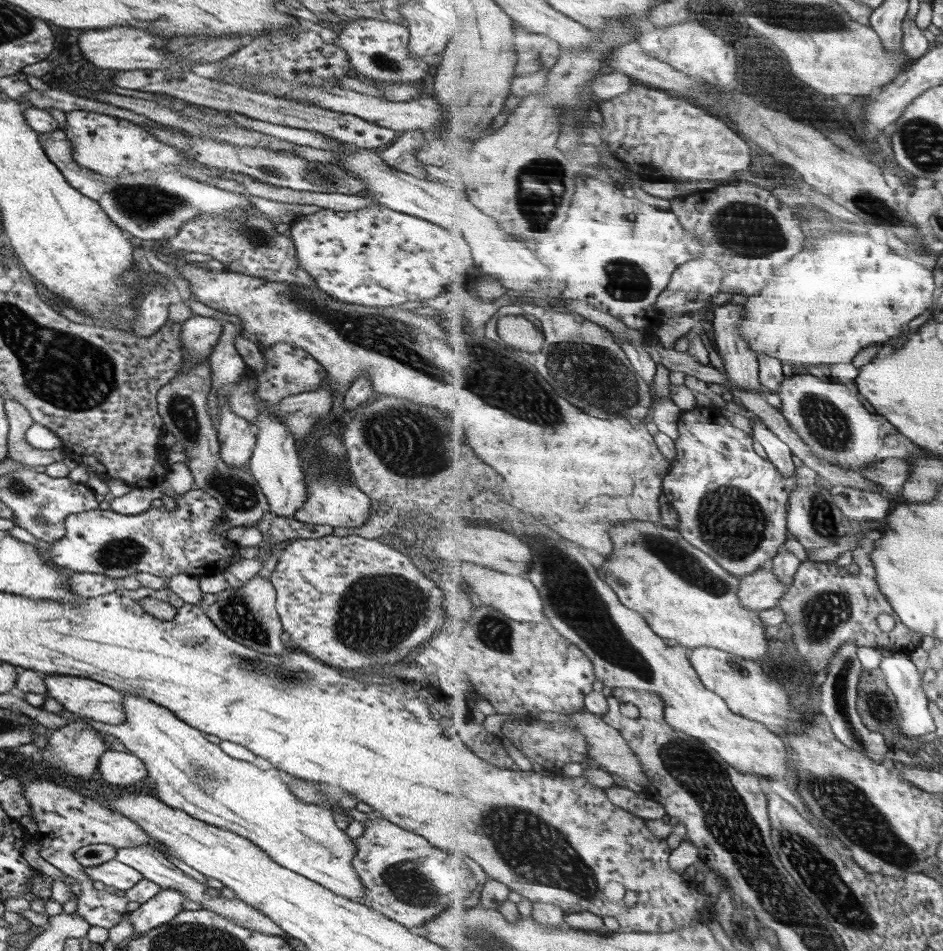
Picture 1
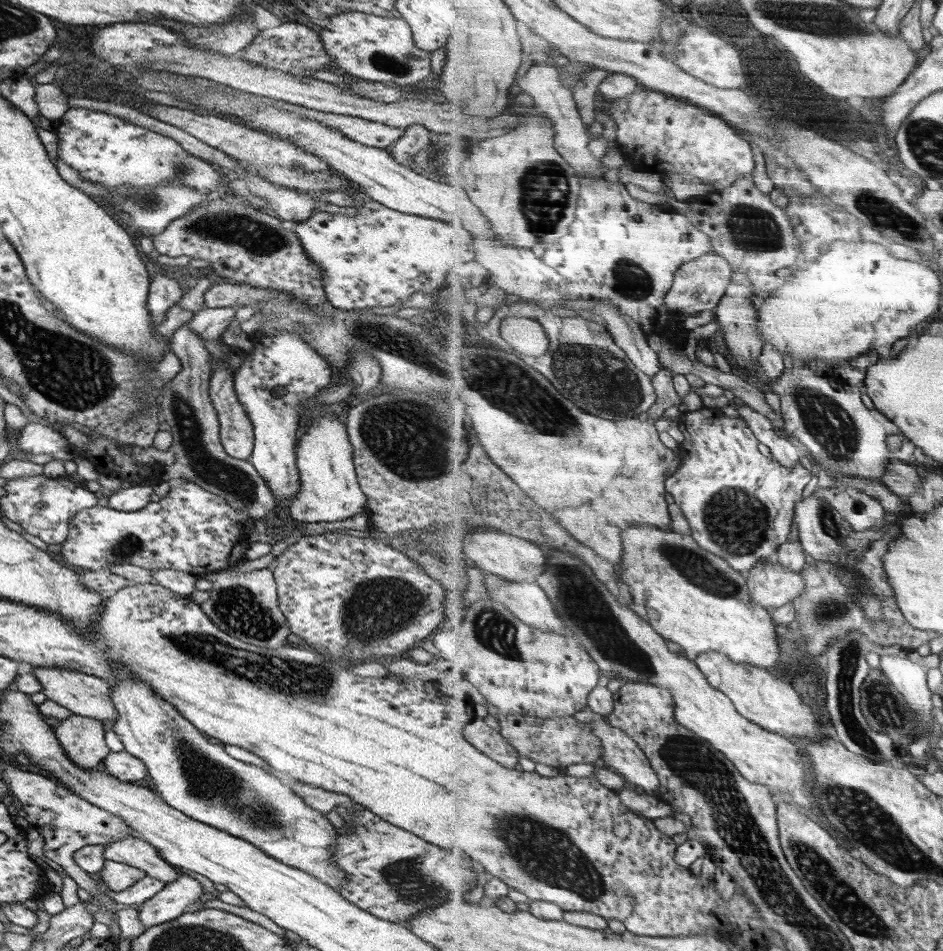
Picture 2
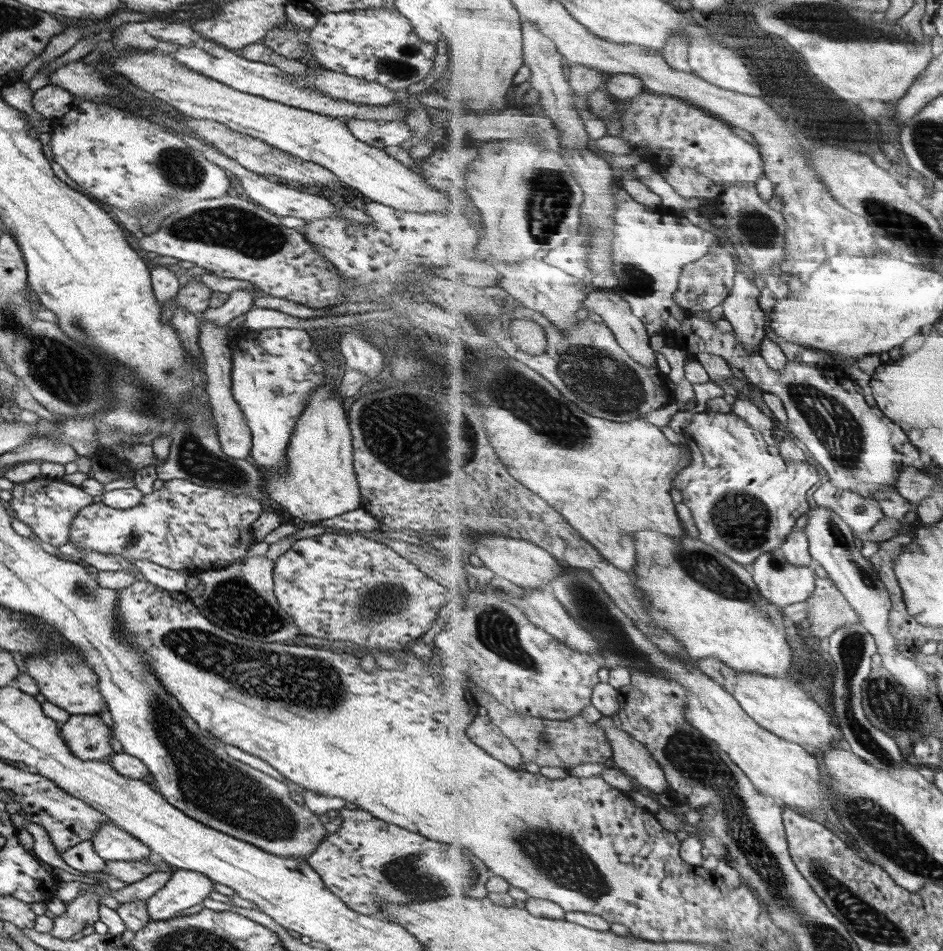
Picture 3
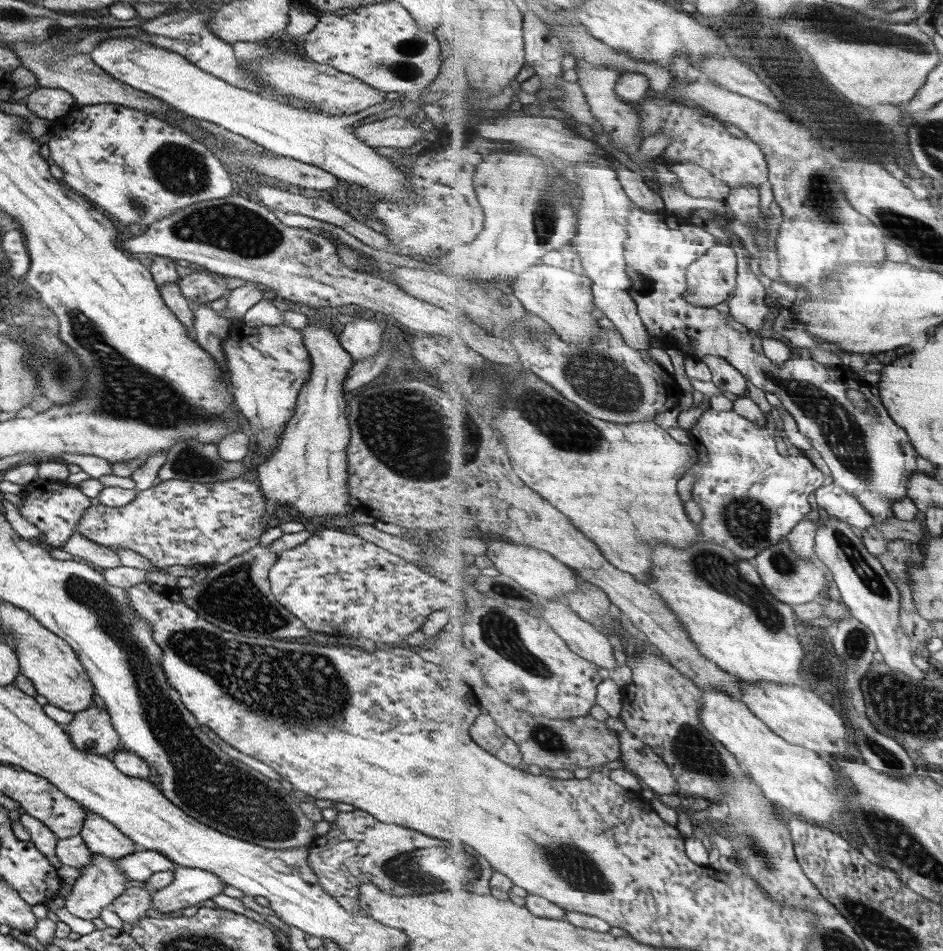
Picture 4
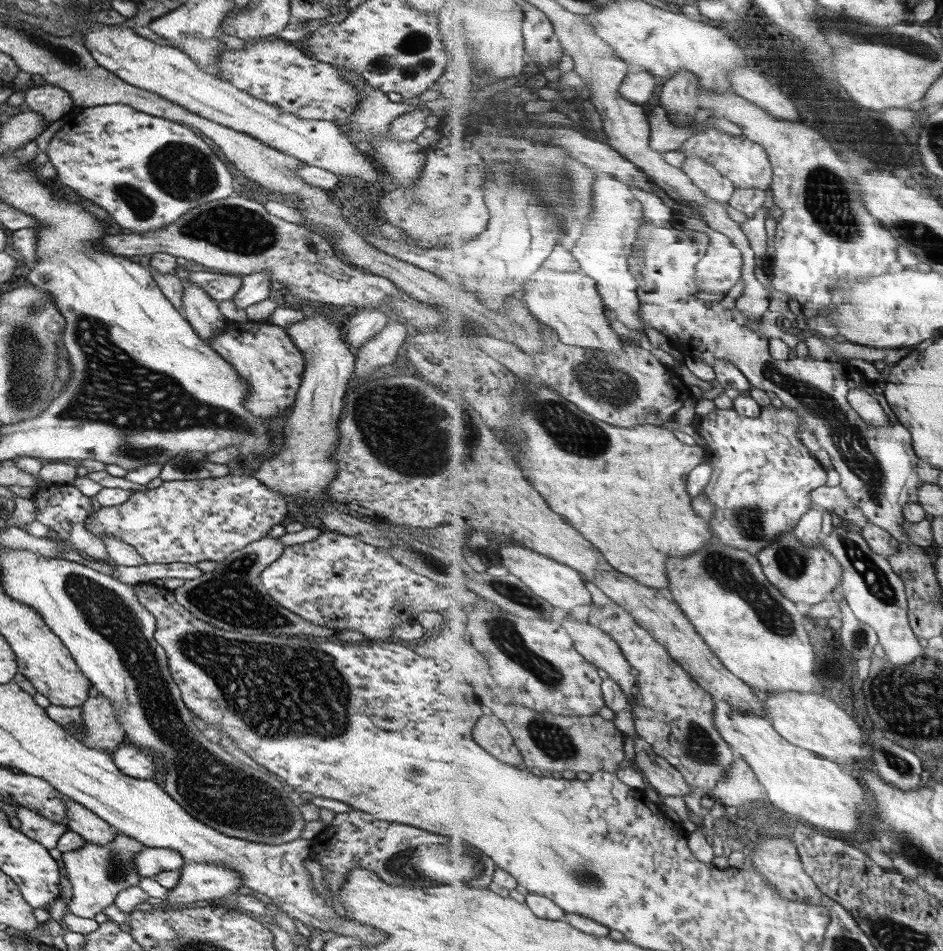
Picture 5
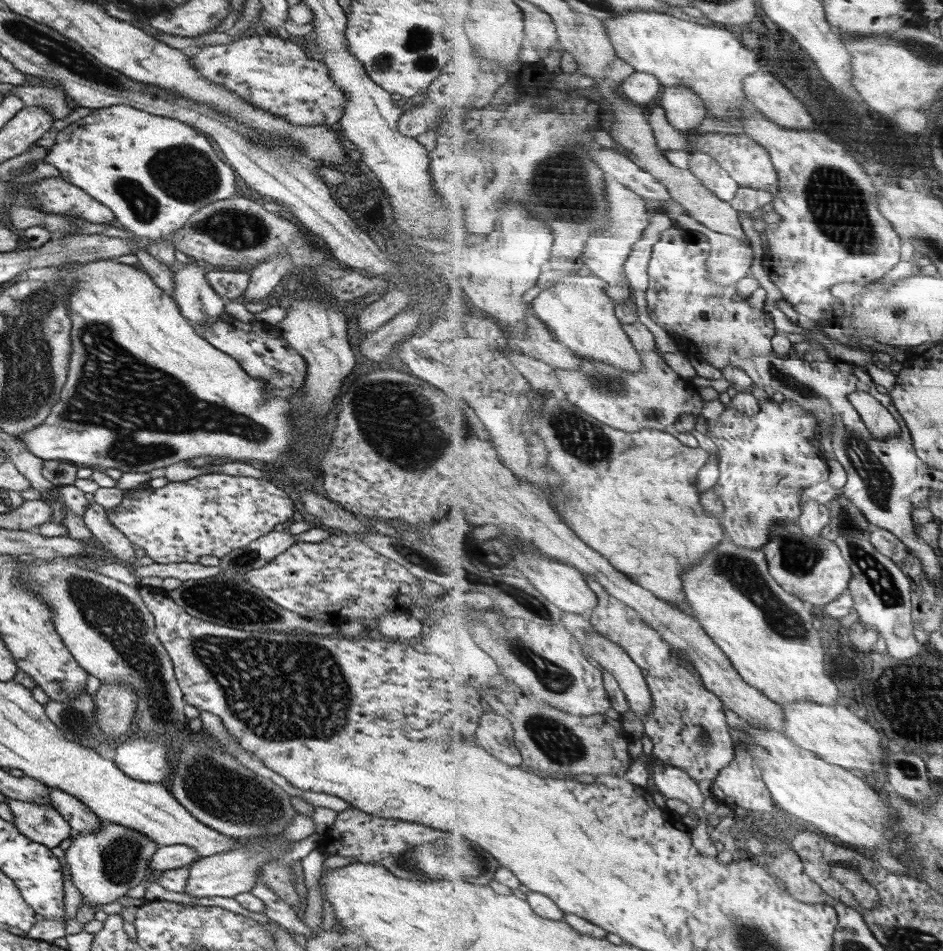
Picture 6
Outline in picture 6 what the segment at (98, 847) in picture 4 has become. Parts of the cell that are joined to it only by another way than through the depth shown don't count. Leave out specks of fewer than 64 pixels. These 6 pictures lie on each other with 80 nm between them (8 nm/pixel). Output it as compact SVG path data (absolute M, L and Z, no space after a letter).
M47 787L50 804L67 821L71 830L90 833L99 828L101 820L90 811L88 806L62 790Z

